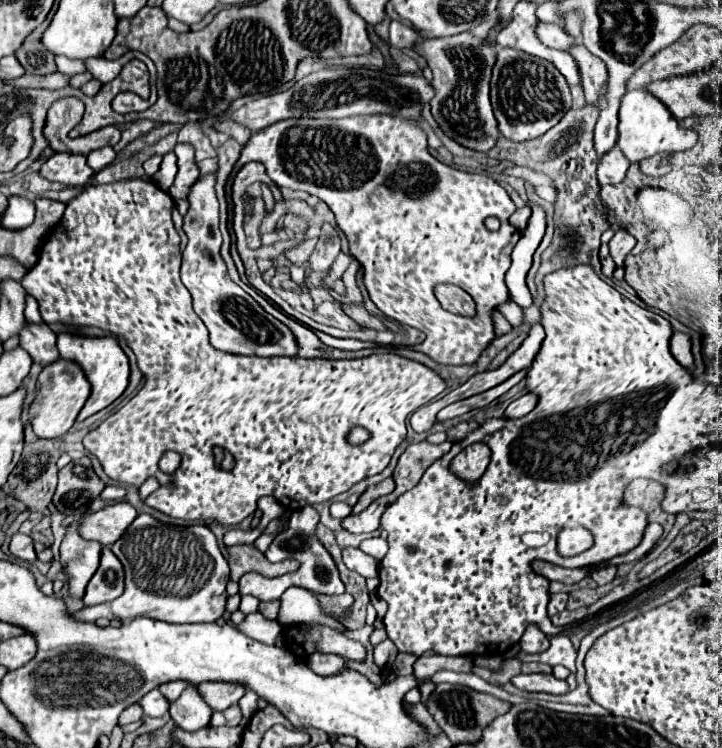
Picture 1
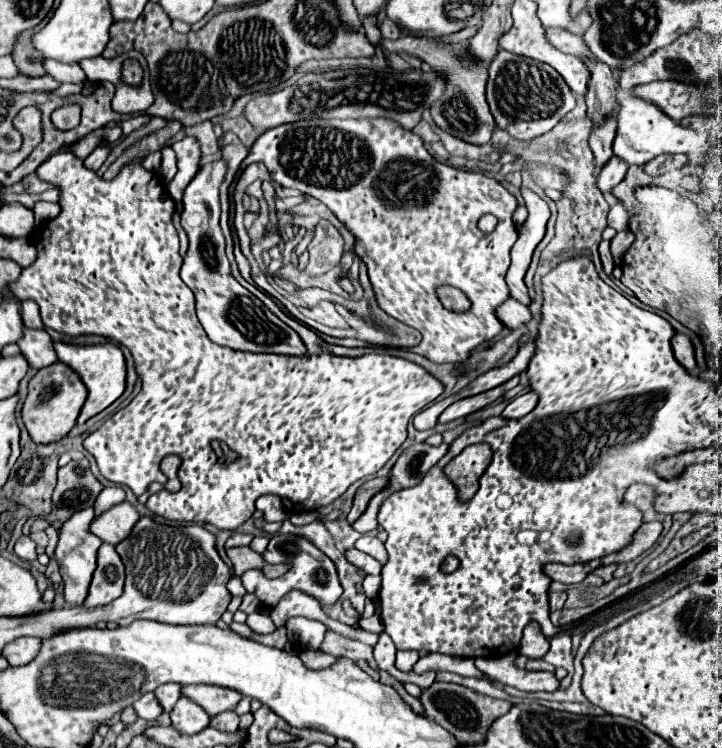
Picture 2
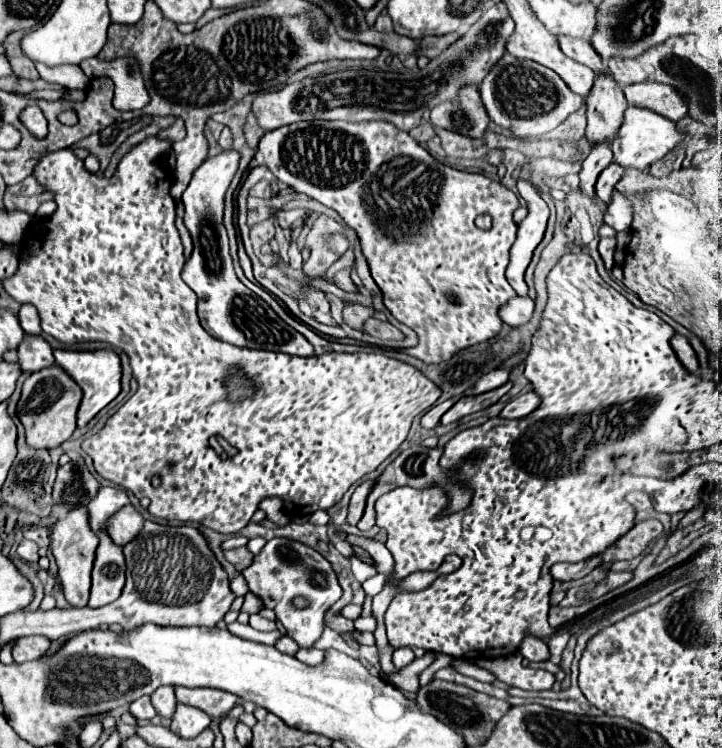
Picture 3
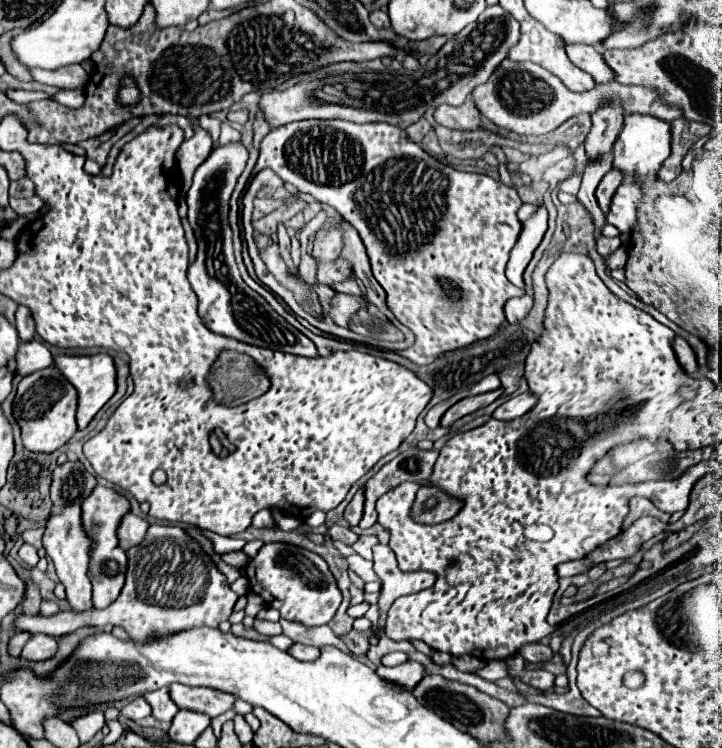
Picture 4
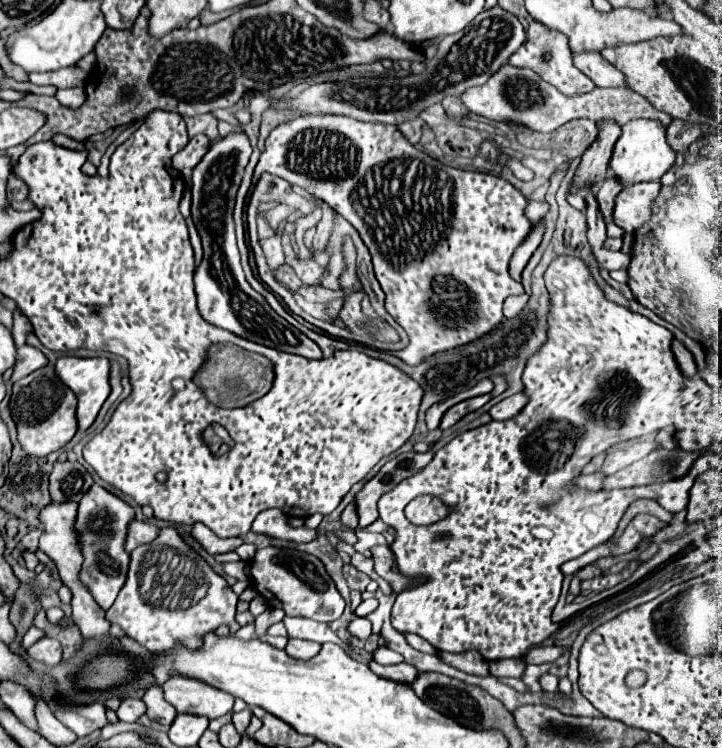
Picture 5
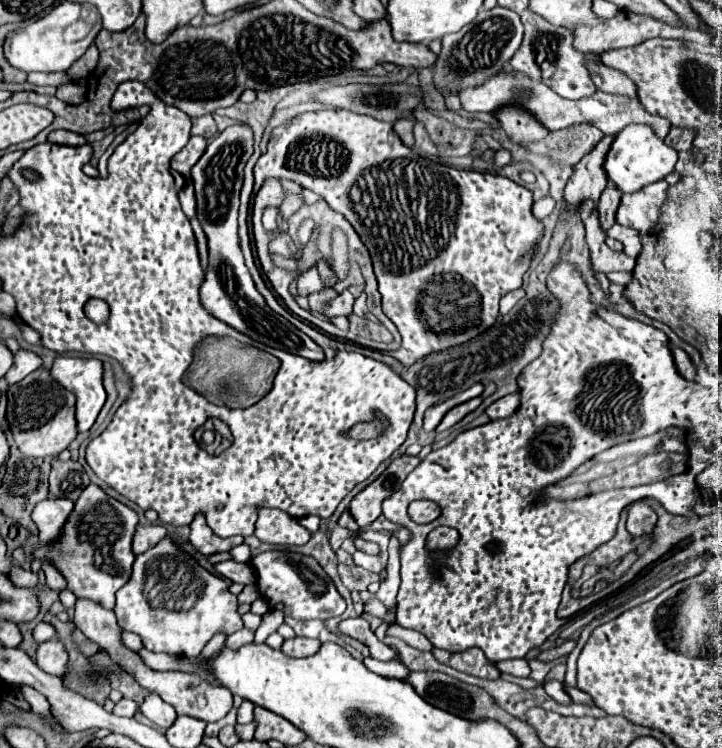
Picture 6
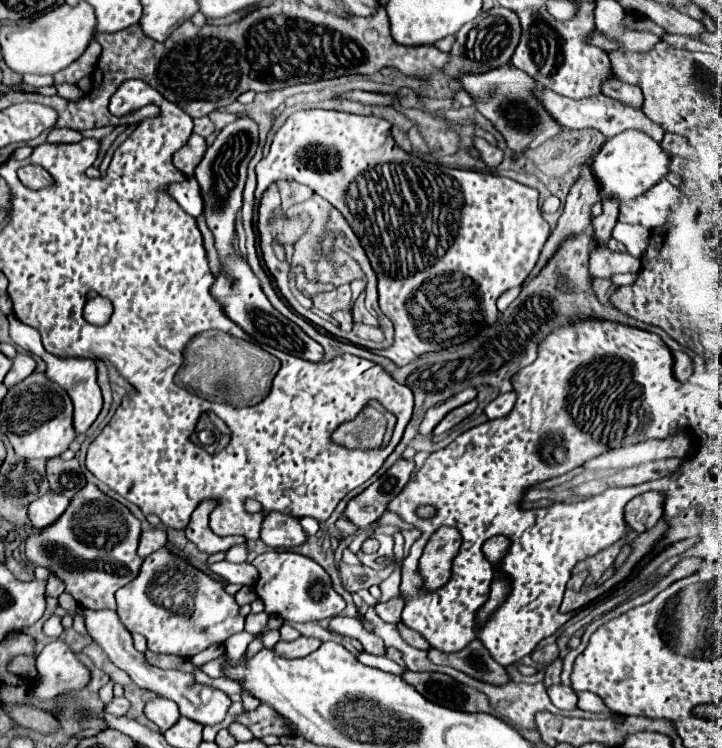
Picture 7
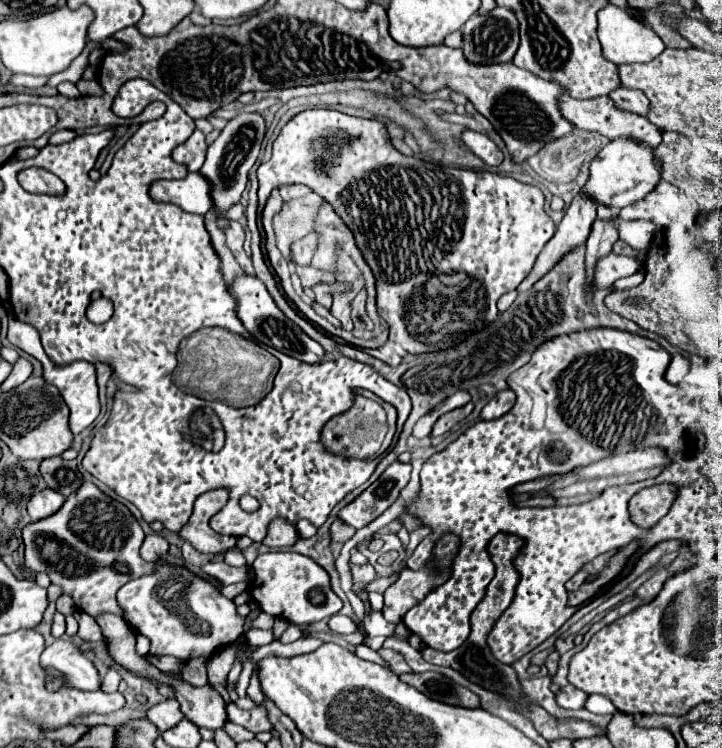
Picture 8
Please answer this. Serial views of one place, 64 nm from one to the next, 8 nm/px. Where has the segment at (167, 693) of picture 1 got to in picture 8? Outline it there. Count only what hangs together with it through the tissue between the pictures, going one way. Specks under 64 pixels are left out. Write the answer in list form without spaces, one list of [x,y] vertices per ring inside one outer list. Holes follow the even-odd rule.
[[[176,700],[160,702],[148,710],[148,720],[152,724],[156,724],[160,732],[174,728],[182,718],[184,718],[184,714],[180,712],[180,704]]]

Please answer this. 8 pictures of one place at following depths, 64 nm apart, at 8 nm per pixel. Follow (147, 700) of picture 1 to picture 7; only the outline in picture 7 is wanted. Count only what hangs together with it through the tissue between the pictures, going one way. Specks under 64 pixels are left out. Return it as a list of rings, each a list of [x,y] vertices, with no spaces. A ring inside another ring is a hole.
[[[114,696],[110,704],[104,704],[104,710],[106,710],[108,714],[112,714],[112,716],[124,716],[128,708],[130,708],[130,702],[128,702],[124,696],[120,696],[120,698]]]

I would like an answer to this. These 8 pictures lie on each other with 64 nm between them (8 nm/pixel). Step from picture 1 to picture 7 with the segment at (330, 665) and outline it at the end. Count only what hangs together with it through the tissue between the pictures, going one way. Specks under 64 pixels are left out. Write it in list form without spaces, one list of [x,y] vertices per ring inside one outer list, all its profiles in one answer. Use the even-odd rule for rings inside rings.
[[[300,636],[298,640],[292,640],[292,642],[278,642],[272,650],[278,654],[278,656],[284,656],[284,658],[302,658],[302,656],[308,656],[312,654],[314,650],[318,650],[322,642],[318,638],[304,638]]]

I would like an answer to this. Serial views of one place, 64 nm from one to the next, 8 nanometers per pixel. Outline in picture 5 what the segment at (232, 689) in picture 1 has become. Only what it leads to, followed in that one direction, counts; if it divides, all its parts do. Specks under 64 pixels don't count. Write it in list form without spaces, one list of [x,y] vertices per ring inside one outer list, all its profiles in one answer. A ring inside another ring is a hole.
[[[172,674],[160,688],[178,714],[196,714],[214,720],[232,712],[234,706],[234,698],[224,690],[180,674]]]

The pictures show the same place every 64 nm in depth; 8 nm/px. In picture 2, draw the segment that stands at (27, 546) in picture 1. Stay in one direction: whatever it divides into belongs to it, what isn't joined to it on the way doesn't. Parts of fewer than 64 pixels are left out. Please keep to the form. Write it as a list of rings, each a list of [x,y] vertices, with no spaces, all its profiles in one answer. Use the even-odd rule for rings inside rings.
[[[22,536],[22,538],[16,542],[14,552],[16,552],[16,556],[20,556],[22,560],[28,560],[28,562],[34,562],[34,560],[38,558],[38,554],[36,554],[36,544],[34,544],[28,536]]]

